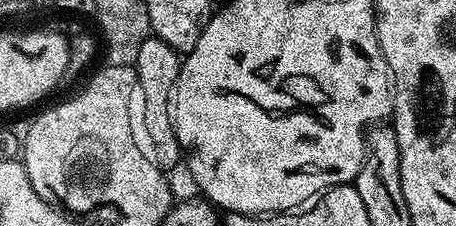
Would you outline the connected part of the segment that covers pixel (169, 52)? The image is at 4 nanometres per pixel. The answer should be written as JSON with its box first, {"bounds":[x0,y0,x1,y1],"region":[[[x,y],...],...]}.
{"bounds":[129,34,181,170],"region":[[[151,34],[142,43],[133,65],[137,99],[129,114],[129,130],[133,130],[133,142],[137,150],[141,150],[141,154],[145,154],[145,158],[149,158],[153,166],[164,170],[170,170],[178,160],[179,163],[181,160],[181,149],[173,119],[173,93],[179,77],[180,63],[180,53],[175,52],[173,46],[161,42]]]}

